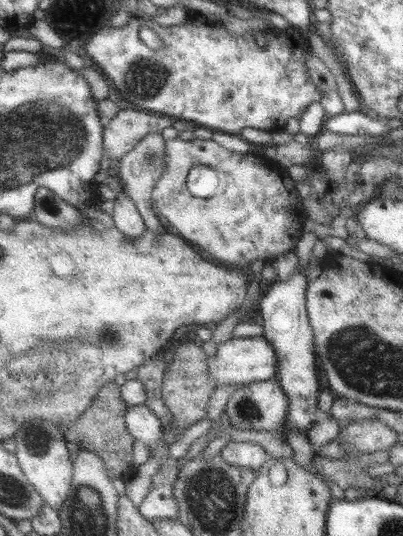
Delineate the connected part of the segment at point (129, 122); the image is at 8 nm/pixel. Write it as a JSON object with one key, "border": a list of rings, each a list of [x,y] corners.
{"border":[[[125,109],[120,110],[106,124],[105,148],[110,161],[120,160],[149,133],[162,133],[163,129],[172,125],[170,116],[159,117],[144,111]]]}

